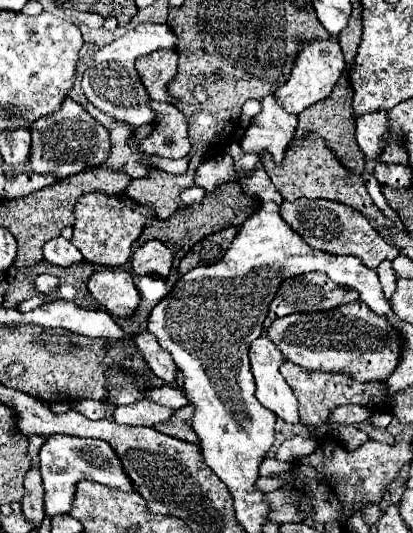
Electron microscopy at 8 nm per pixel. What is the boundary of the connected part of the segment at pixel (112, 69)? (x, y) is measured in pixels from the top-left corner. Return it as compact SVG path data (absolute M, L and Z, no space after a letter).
M146 22L146 24L138 24L136 28L128 30L122 38L114 40L112 44L100 48L96 52L98 58L94 58L94 64L90 68L86 68L84 78L82 78L82 90L84 90L86 98L88 98L88 102L94 104L98 110L102 110L104 114L108 114L110 118L114 118L118 122L126 122L130 126L146 126L146 124L152 124L154 122L154 112L148 106L148 92L146 92L144 84L138 78L138 72L134 68L134 60L138 56L150 54L150 52L160 50L160 48L172 48L174 44L176 44L176 36L172 34L172 30L166 24L148 24Z

